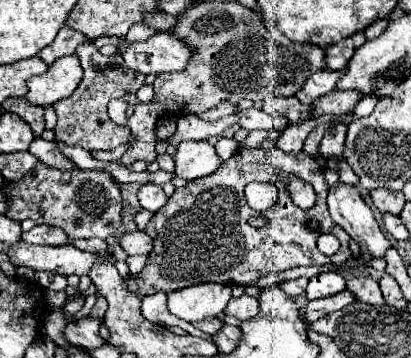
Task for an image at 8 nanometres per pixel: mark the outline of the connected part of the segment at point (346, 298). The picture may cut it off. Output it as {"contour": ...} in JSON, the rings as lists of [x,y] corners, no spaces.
{"contour":[[[345,289],[345,291],[337,293],[337,295],[331,295],[331,297],[309,301],[307,311],[305,311],[305,319],[309,323],[313,323],[315,319],[321,319],[321,317],[325,317],[325,315],[329,315],[333,311],[339,311],[339,309],[347,307],[353,301],[357,301],[357,299],[355,299],[355,295],[349,289]]]}

